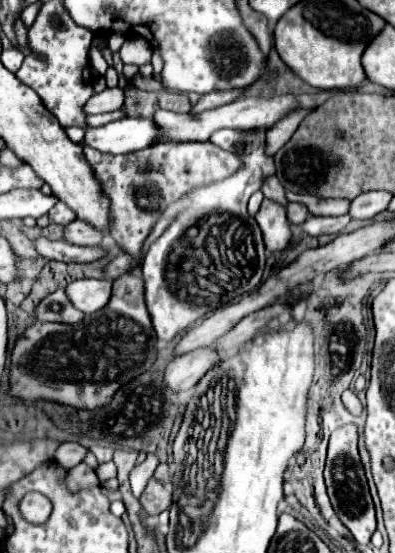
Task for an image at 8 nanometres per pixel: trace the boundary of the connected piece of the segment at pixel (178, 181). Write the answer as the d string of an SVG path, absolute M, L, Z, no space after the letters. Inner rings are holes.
M185 142L181 148L145 148L143 152L133 152L131 156L101 154L85 146L85 158L99 184L103 184L103 194L111 202L109 216L113 240L137 262L141 260L141 246L145 238L171 202L183 198L191 192L191 188L213 184L213 180L223 180L235 174L241 164L233 152L223 152L211 142ZM149 164L151 170L147 170Z

